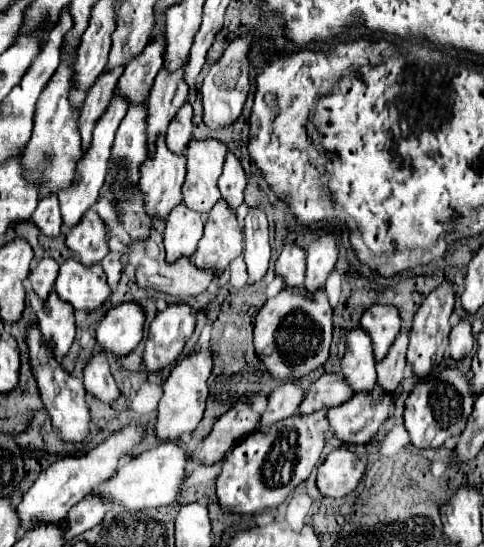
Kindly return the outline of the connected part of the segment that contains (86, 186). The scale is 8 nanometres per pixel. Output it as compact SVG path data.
M117 92L113 94L113 100L109 104L109 110L105 112L105 116L101 116L101 120L97 120L95 124L95 130L93 130L93 142L91 142L91 148L87 154L83 154L83 158L77 162L77 172L75 172L75 178L79 178L77 182L73 182L69 188L61 190L57 196L59 196L59 202L61 202L61 214L63 214L63 222L71 228L75 226L81 216L97 202L99 198L99 190L101 190L101 184L105 182L105 176L107 176L107 170L109 170L109 152L111 152L111 144L113 144L113 136L121 124L121 120L125 118L125 112L127 112L127 104L125 100L121 100L121 96L117 96Z

